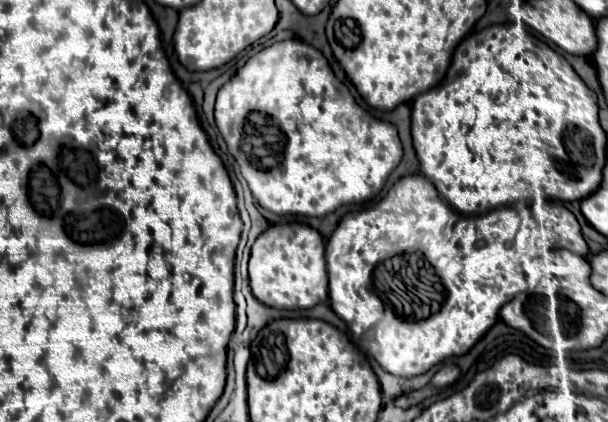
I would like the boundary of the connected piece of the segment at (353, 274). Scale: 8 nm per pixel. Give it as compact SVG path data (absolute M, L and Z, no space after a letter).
M406 175L398 183L390 187L390 191L372 207L360 213L348 213L338 223L336 231L330 235L326 243L326 265L328 265L328 277L330 277L330 305L336 311L336 315L346 321L346 325L352 331L354 343L368 353L372 359L376 359L384 371L398 375L398 377L416 377L432 369L434 365L442 363L448 357L460 357L468 353L474 343L486 335L486 331L496 323L498 313L502 305L506 305L514 295L526 291L526 279L520 265L520 259L516 255L514 237L520 231L520 215L514 207L498 207L494 211L488 211L486 215L462 215L460 211L454 211L450 205L442 201L436 187L424 177L424 175Z

